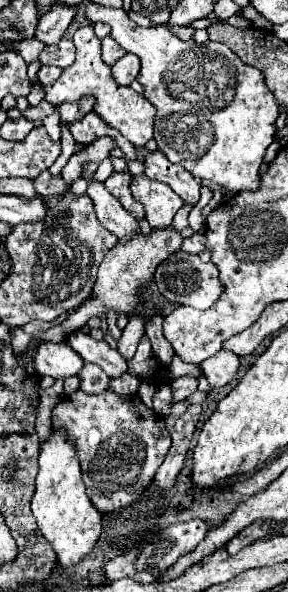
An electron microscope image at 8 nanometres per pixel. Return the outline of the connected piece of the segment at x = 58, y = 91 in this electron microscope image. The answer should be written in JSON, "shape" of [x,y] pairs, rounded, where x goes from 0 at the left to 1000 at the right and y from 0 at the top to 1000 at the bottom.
{"shape":[[[319,42],[278,46],[257,56],[257,76],[264,76],[264,103],[215,120],[208,133],[181,147],[160,147],[160,171],[201,181],[215,174],[278,174],[278,167],[292,164],[326,164],[333,167],[326,191],[368,211],[417,221],[451,242],[465,242],[472,248],[500,248],[528,235],[542,181],[514,174],[507,164],[479,160],[465,150],[403,144],[403,137],[382,127],[382,113],[347,96],[347,66],[326,59]]]}

